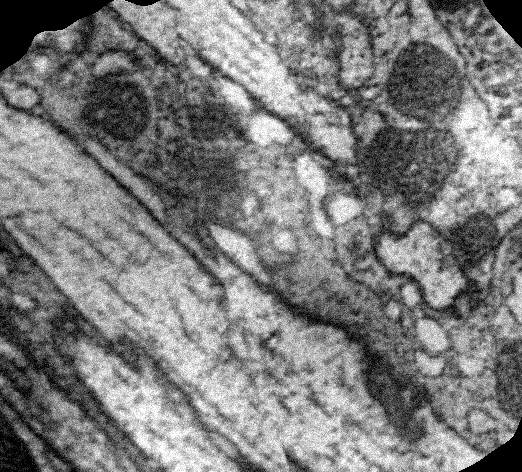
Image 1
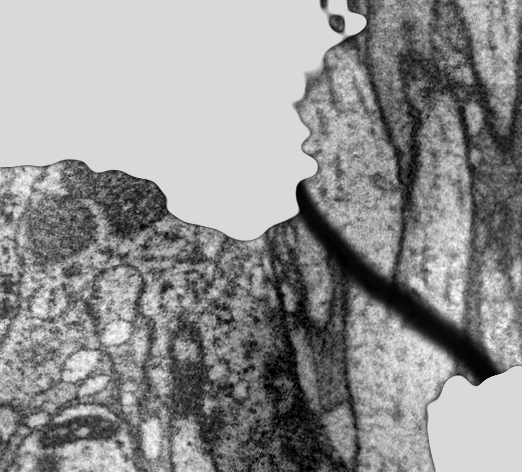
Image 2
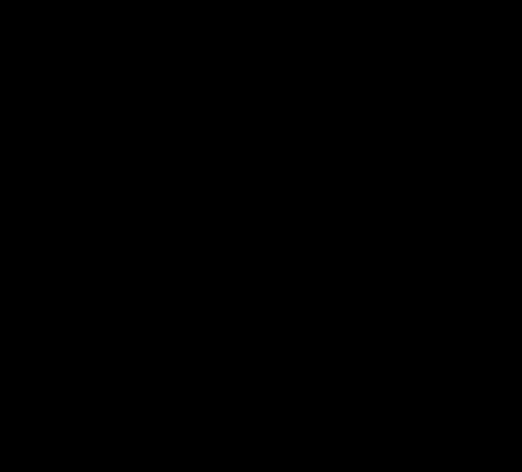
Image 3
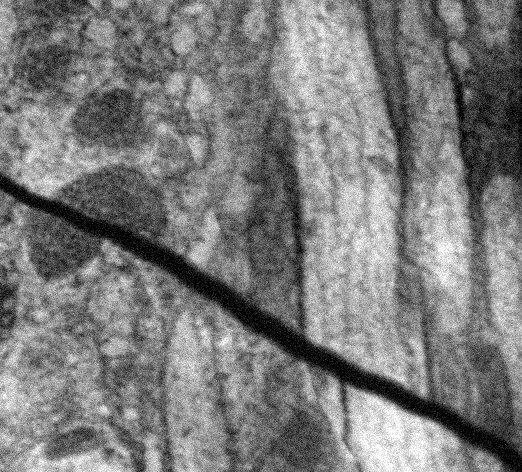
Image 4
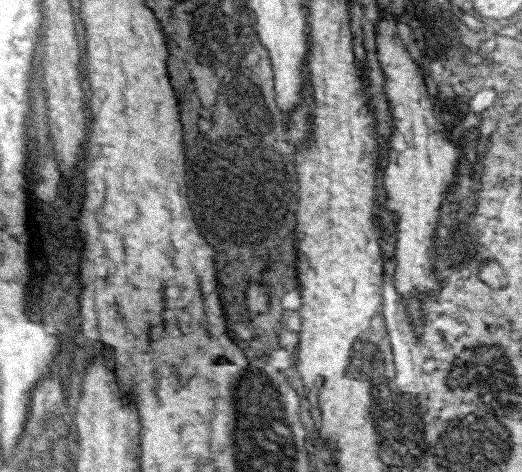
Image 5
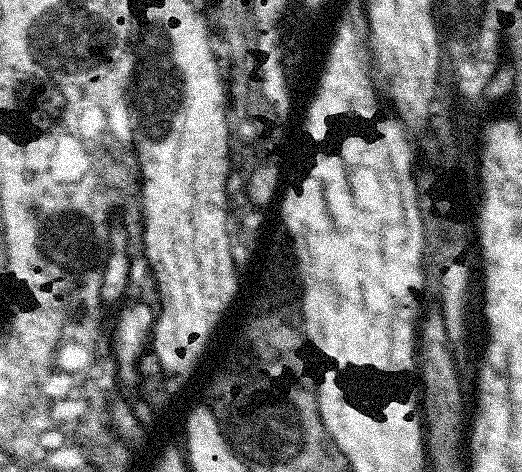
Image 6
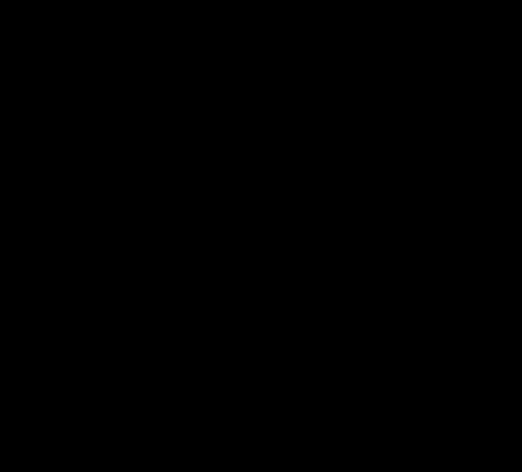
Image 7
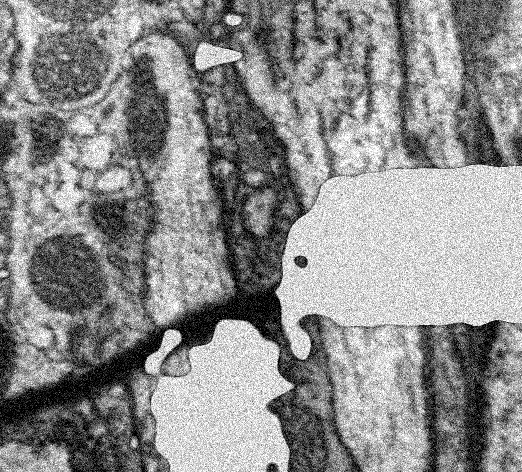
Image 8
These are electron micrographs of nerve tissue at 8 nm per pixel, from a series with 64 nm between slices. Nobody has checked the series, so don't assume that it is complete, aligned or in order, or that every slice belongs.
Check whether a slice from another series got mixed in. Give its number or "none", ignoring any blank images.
none

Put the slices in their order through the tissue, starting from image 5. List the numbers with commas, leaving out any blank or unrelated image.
5, 6, 8, 1, 4, 2

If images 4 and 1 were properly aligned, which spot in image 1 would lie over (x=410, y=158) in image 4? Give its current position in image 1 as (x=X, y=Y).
(x=183, y=416)

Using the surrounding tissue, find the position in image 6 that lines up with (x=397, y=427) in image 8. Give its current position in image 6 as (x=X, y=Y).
(x=396, y=455)

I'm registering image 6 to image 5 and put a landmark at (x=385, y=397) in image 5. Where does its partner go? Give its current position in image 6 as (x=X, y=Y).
(x=169, y=92)

